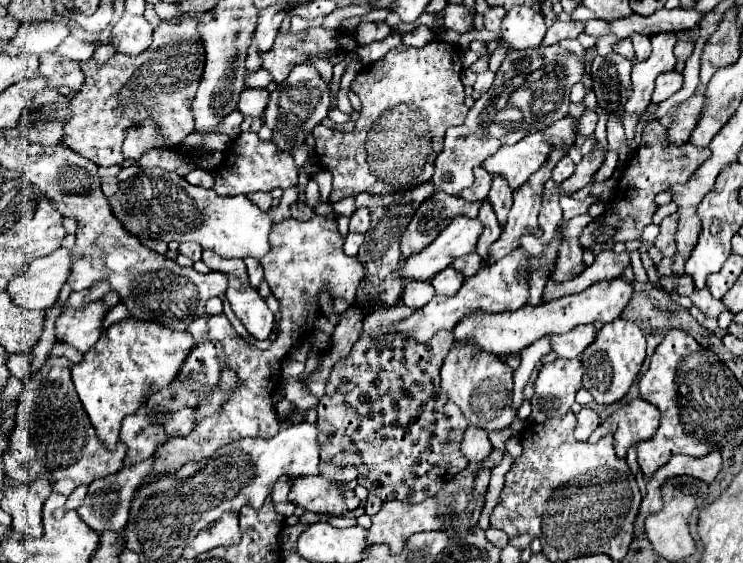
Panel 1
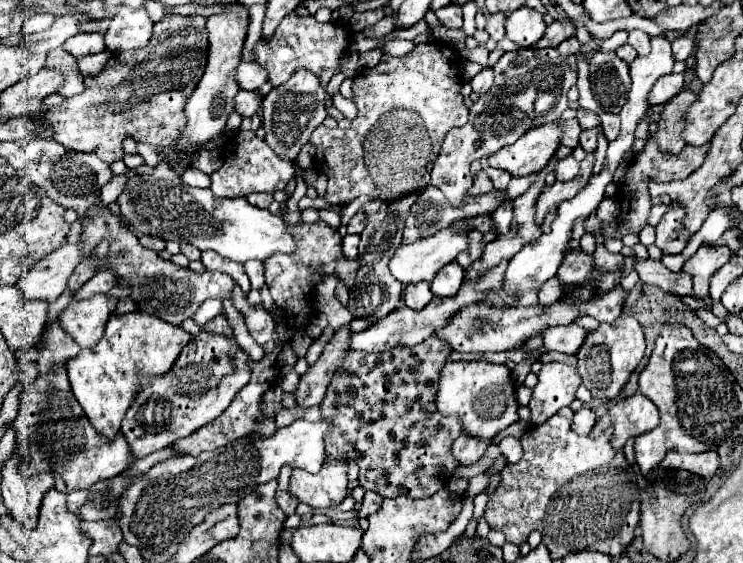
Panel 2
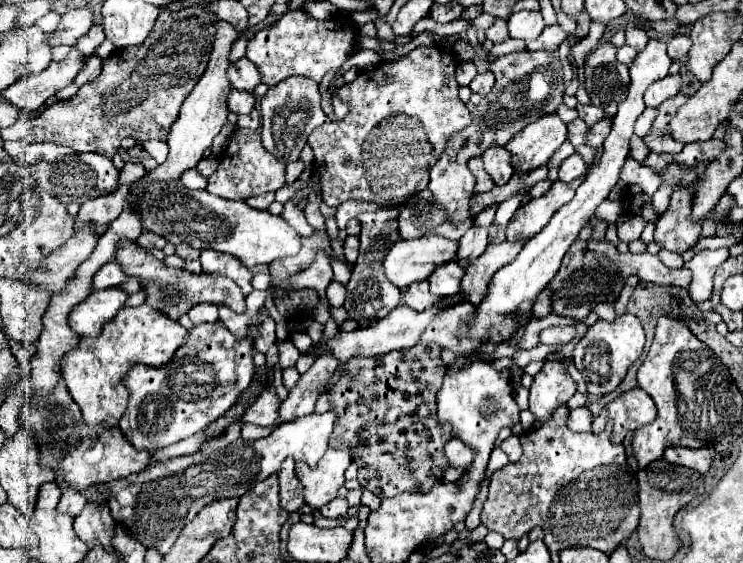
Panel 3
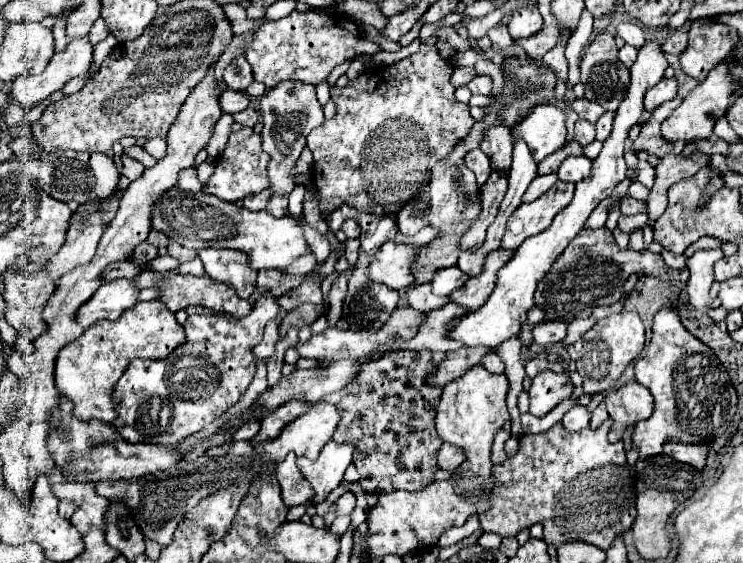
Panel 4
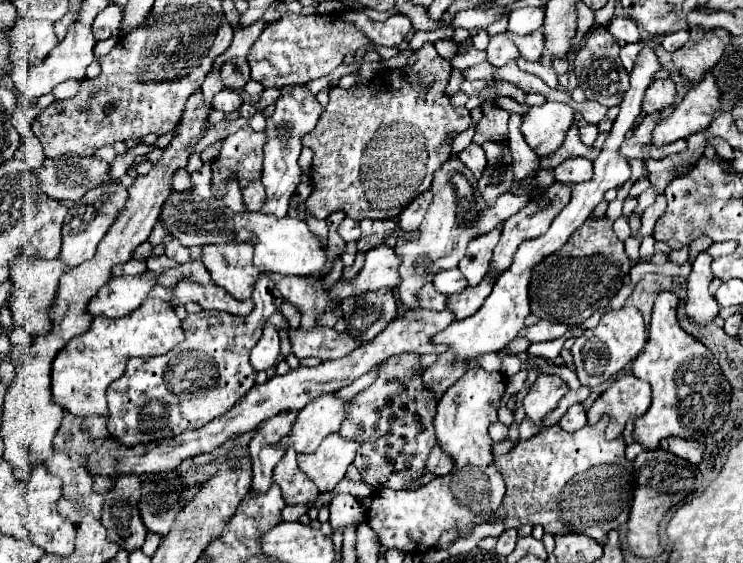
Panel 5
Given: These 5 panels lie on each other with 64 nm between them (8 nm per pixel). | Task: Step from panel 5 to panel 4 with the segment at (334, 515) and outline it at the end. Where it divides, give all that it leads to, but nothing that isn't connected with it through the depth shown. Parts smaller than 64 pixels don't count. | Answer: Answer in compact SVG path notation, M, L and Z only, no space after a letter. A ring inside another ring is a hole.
M346 492L342 494L338 500L336 500L336 516L350 516L354 512L354 506L356 506L356 498L352 492Z

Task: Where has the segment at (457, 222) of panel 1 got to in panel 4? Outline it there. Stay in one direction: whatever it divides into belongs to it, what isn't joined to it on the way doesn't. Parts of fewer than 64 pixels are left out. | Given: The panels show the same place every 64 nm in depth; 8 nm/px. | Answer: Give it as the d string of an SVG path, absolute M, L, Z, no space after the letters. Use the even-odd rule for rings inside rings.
M386 242L376 254L372 254L368 264L368 280L374 284L386 284L388 288L400 290L408 286L414 278L410 274L410 262L414 260L416 246Z

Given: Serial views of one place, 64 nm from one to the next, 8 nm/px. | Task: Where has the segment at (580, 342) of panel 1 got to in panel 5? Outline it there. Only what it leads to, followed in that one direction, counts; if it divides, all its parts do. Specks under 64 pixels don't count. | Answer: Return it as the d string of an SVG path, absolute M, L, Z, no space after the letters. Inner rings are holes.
M538 320L534 326L528 326L528 328L522 328L518 332L518 336L530 340L530 342L544 342L544 340L554 340L554 338L560 338L564 336L568 328L564 324L552 324L548 320Z

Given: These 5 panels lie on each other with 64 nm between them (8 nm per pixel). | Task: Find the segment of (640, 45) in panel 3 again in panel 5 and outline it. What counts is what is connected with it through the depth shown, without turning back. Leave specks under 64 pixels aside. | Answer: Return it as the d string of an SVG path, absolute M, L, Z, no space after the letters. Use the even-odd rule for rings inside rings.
M618 16L618 18L612 18L608 24L606 24L606 30L616 38L616 40L626 40L626 42L638 42L642 36L640 36L640 28L638 24L628 18L628 16Z

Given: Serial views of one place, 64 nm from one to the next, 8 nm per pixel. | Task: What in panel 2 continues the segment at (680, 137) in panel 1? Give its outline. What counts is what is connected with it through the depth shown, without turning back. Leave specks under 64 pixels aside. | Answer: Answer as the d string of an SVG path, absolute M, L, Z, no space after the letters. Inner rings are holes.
M682 90L674 98L670 98L664 104L664 110L658 120L658 130L652 136L652 140L658 144L662 152L672 152L678 154L684 148L684 140L680 138L680 130L684 126L682 116L686 108L696 100L696 94L690 90Z

